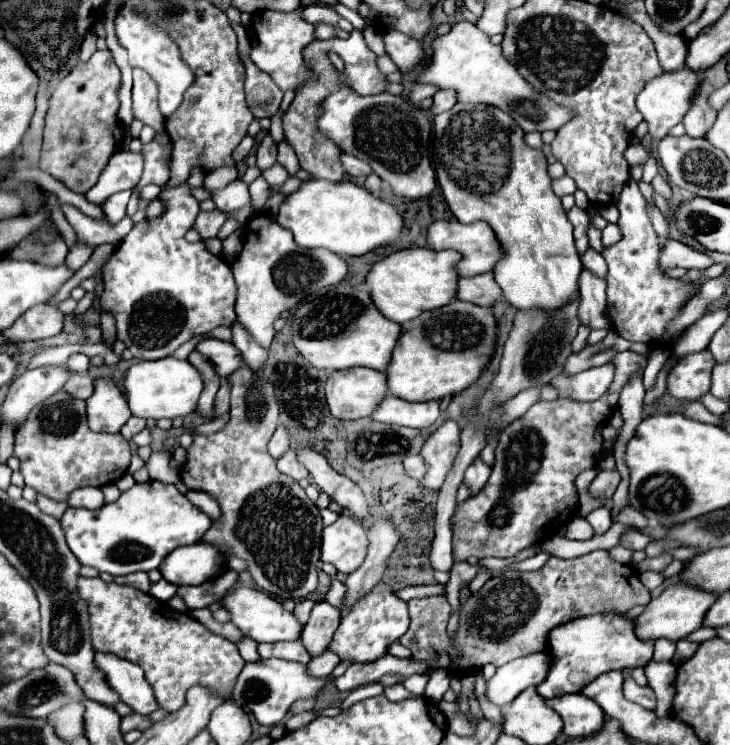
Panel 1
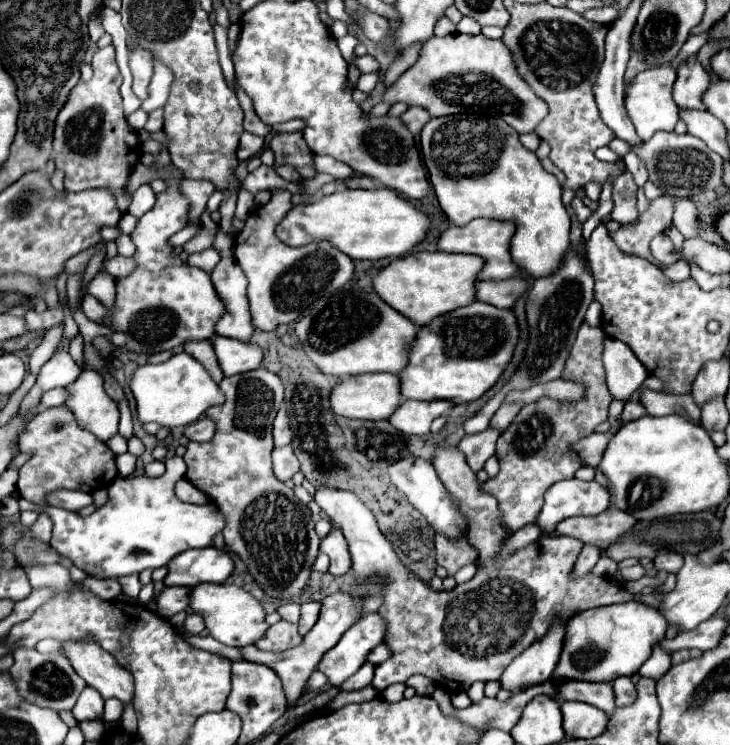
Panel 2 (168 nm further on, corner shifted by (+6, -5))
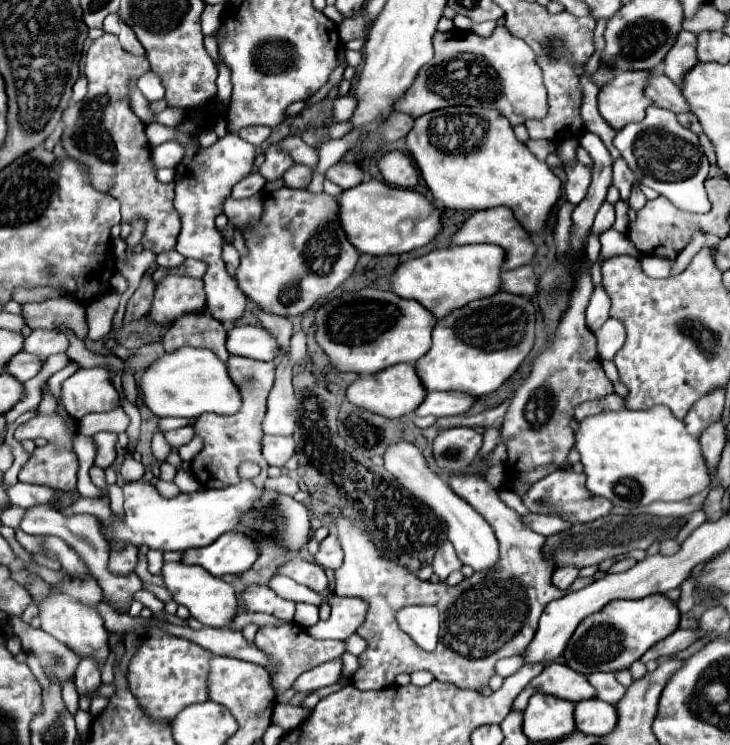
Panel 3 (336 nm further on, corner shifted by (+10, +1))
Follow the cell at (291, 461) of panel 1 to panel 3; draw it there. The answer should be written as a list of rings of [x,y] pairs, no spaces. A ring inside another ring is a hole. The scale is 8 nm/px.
[[[262,436],[262,454],[270,466],[284,466],[288,458],[294,454],[296,442],[294,438],[284,438],[284,436]]]

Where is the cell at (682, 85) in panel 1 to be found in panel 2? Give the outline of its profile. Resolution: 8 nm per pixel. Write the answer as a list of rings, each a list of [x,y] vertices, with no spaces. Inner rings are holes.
[[[658,66],[640,72],[628,86],[626,94],[626,108],[632,124],[636,126],[638,136],[646,142],[652,138],[654,132],[672,132],[678,122],[678,106],[672,100],[672,84],[676,82],[676,70],[670,66]]]

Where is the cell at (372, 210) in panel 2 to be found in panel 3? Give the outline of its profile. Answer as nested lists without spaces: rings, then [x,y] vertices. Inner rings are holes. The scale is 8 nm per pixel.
[[[374,178],[342,192],[338,198],[338,210],[348,240],[364,254],[404,254],[426,246],[442,232],[442,210],[438,210],[426,196]]]

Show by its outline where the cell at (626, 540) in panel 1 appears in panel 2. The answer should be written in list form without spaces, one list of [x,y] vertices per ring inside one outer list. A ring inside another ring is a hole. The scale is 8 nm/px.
[[[608,510],[598,516],[576,516],[558,522],[556,532],[562,536],[572,536],[584,544],[596,544],[606,550],[610,544],[616,544],[626,532],[632,530],[636,520],[622,510]]]

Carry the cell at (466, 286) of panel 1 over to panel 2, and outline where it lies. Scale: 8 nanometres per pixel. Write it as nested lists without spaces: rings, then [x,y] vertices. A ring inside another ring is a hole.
[[[522,278],[482,280],[476,282],[476,300],[492,304],[496,308],[512,308],[516,298],[524,290],[526,290],[526,282]]]

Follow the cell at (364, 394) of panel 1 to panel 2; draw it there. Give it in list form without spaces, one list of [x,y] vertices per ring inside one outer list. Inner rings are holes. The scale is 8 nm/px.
[[[358,374],[350,376],[332,388],[330,408],[336,416],[358,420],[382,420],[388,418],[400,404],[400,380],[396,374]]]

